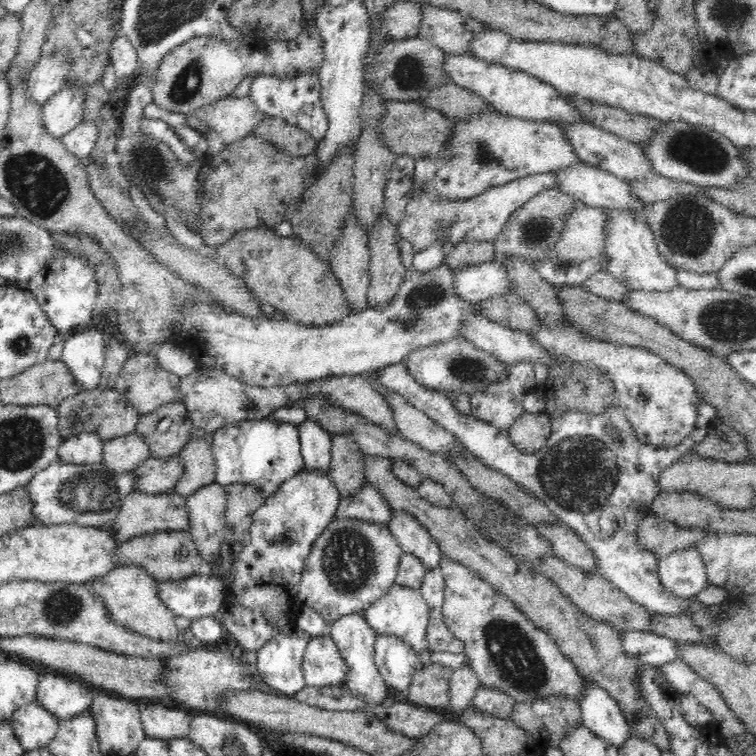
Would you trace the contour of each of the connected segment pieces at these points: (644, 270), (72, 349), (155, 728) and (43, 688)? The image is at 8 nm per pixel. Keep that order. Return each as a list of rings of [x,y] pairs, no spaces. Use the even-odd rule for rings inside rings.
[[[604,209],[608,213],[606,242],[604,242],[604,272],[626,284],[630,290],[649,292],[672,291],[680,288],[677,272],[666,263],[657,249],[656,241],[646,217],[625,210]]]
[[[93,325],[67,336],[61,360],[68,365],[74,380],[82,390],[99,386],[104,368],[104,336],[100,327]]]
[[[142,705],[140,716],[143,729],[150,738],[184,738],[190,730],[191,717],[182,707],[168,708],[163,705]]]
[[[52,672],[39,680],[37,702],[59,719],[69,719],[90,708],[94,692],[79,679]]]

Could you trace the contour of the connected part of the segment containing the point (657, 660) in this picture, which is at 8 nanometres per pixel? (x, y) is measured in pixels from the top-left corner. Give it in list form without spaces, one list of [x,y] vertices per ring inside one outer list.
[[[651,630],[624,631],[622,646],[628,655],[636,657],[641,664],[657,668],[679,657],[677,641]]]

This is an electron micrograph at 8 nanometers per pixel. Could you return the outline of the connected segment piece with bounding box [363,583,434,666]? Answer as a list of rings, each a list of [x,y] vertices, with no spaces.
[[[394,583],[390,590],[387,590],[386,594],[375,600],[363,614],[366,622],[377,633],[400,637],[403,641],[408,642],[414,652],[417,653],[419,666],[434,663],[429,660],[429,654],[432,650],[428,648],[425,637],[429,619],[428,605],[419,589],[411,589]]]

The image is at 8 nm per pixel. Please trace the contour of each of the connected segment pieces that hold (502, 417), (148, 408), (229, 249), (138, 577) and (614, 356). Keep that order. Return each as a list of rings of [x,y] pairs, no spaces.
[[[522,362],[516,366],[506,366],[506,369],[508,369],[506,380],[488,384],[484,390],[474,392],[471,398],[471,415],[499,429],[509,429],[517,418],[525,414],[524,398],[536,388],[534,366],[531,366],[529,362]]]
[[[138,351],[131,354],[124,362],[124,366],[117,376],[115,388],[126,395],[127,402],[130,402],[142,416],[155,412],[158,408],[175,401],[180,381],[181,378],[177,374],[162,369],[152,353]]]
[[[260,225],[238,231],[216,250],[234,277],[242,279],[260,302],[274,307],[287,320],[324,327],[351,314],[345,291],[329,264],[293,235],[283,237],[274,228]]]
[[[122,565],[110,570],[106,576],[90,580],[94,593],[102,597],[106,611],[114,622],[128,627],[145,637],[158,641],[176,642],[180,640],[182,632],[174,624],[174,614],[158,598],[157,584],[144,569],[138,565]]]
[[[541,326],[530,335],[549,354],[563,362],[586,369],[598,368],[608,374],[615,385],[616,406],[631,423],[635,437],[642,443],[657,447],[680,444],[696,428],[701,397],[694,381],[678,367],[642,347],[614,345],[598,341],[572,327]]]

